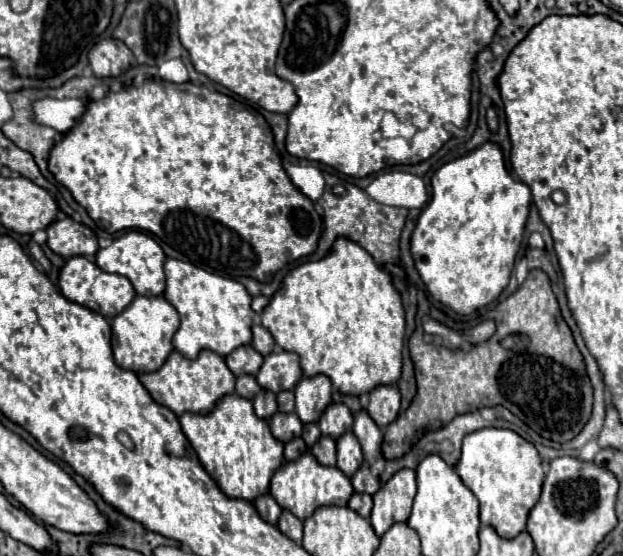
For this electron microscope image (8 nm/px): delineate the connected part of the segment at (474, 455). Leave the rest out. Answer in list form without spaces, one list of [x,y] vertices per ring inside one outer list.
[[[487,427],[469,433],[463,439],[459,477],[481,503],[481,523],[493,527],[499,537],[513,539],[525,529],[529,511],[539,501],[545,473],[535,445],[519,437],[515,431]]]

